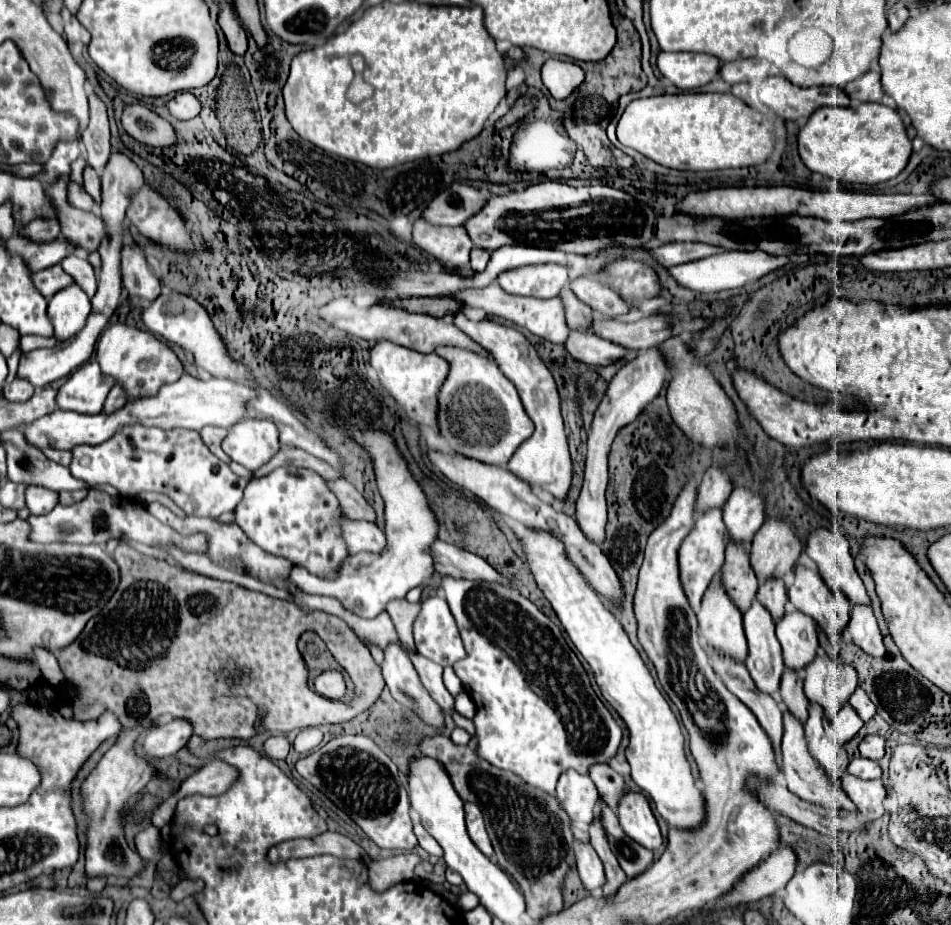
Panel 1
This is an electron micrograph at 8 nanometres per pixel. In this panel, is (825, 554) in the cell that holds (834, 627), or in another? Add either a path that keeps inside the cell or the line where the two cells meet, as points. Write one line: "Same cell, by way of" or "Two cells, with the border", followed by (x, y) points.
Two cells, with the border (814, 566), (825, 579), (825, 584), (828, 584), (829, 588), (832, 588), (834, 591), (843, 593), (850, 600), (851, 604)

